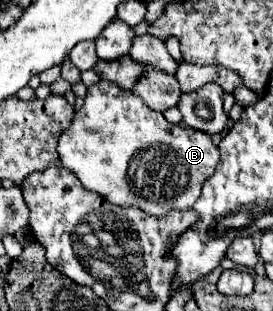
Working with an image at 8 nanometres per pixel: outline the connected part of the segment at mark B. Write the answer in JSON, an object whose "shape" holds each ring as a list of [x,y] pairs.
{"shape":[[[107,80],[89,86],[85,104],[75,112],[71,126],[61,134],[57,150],[63,166],[71,170],[87,190],[115,206],[135,206],[151,216],[165,216],[169,210],[191,208],[201,194],[203,182],[215,172],[219,162],[219,150],[207,132],[187,128],[183,122],[167,122],[161,112],[151,110],[131,90],[123,90]]]}

